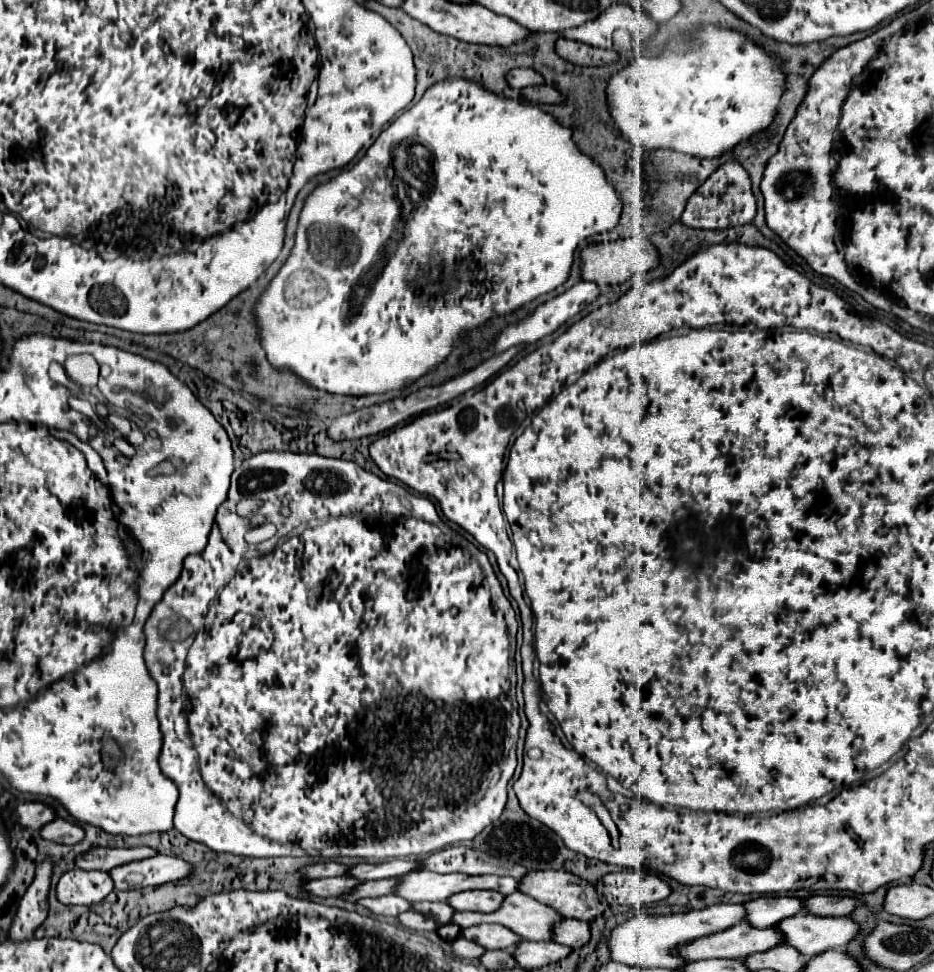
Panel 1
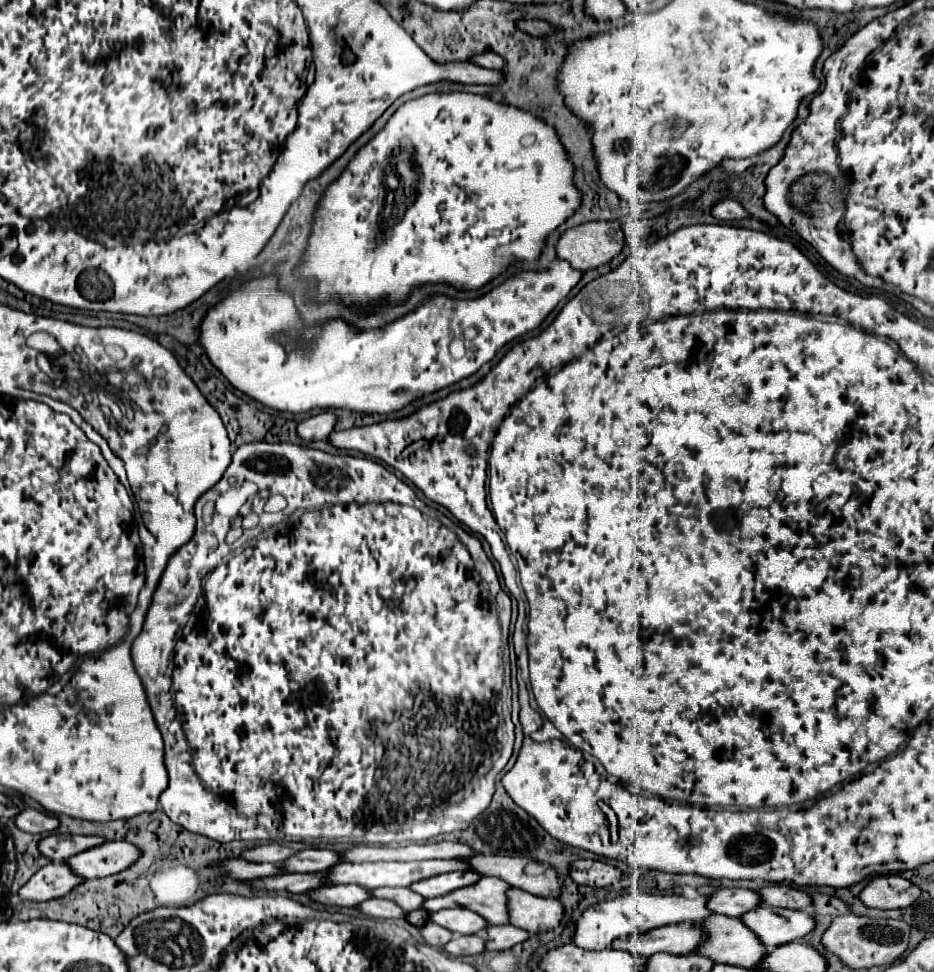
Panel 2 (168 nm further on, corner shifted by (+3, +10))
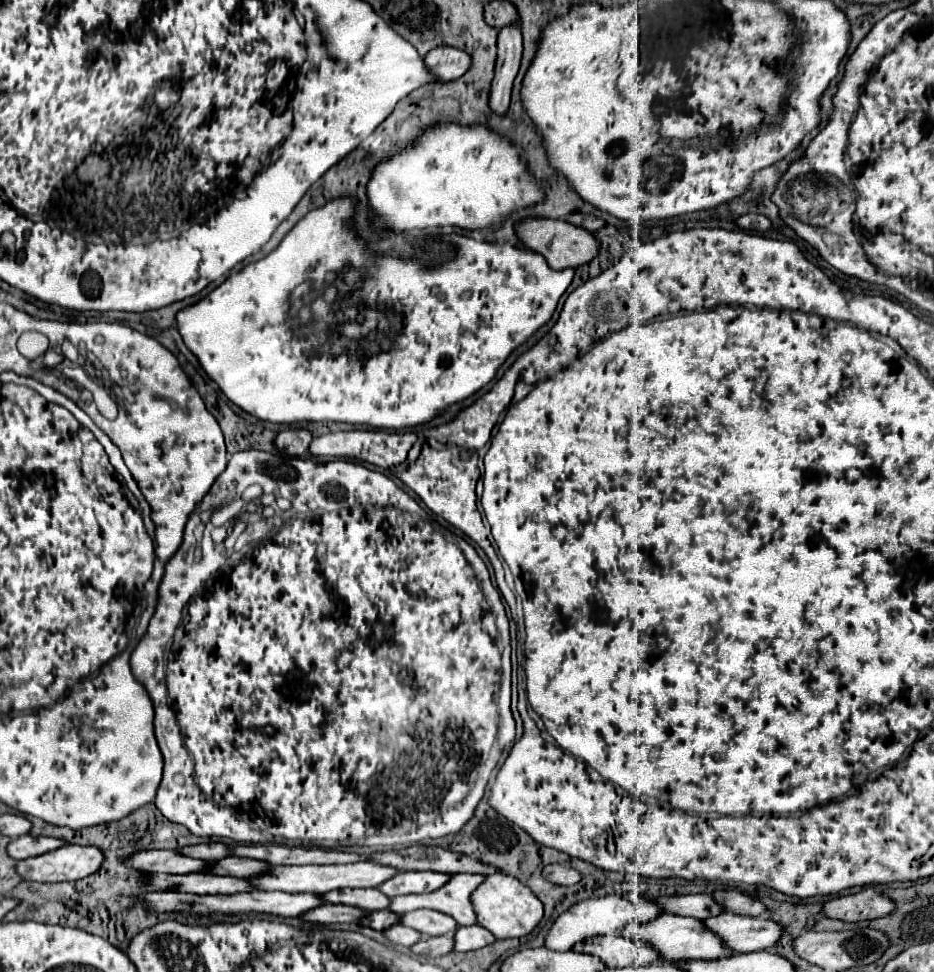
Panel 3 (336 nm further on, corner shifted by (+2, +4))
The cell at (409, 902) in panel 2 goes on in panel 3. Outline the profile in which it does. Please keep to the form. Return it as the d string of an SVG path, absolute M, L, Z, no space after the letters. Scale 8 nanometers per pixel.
M341 889L325 893L323 899L327 903L343 903L343 905L359 905L367 911L383 911L389 909L389 897L381 895L377 889Z

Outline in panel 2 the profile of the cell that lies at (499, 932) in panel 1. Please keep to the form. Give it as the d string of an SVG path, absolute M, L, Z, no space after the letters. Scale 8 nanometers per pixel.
M440 909L440 911L432 911L428 913L428 919L440 927L446 927L448 931L456 933L456 935L472 935L482 931L488 923L480 921L480 917L476 917L476 913L468 911L468 909Z

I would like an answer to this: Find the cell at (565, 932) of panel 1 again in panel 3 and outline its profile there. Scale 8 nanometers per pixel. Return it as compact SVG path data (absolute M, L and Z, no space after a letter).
M503 873L485 877L485 883L473 893L471 899L477 911L477 925L489 929L493 935L497 935L497 939L529 935L545 915L543 903L537 899L537 895L533 895L533 891L519 879Z

